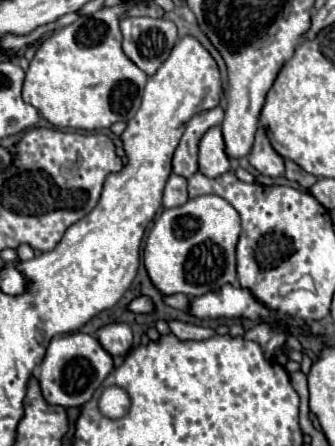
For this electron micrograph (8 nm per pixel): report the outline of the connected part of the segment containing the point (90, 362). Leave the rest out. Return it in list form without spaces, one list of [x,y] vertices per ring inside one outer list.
[[[75,332],[67,336],[55,336],[47,348],[45,360],[39,364],[39,386],[43,392],[43,398],[51,406],[63,406],[63,408],[79,408],[87,400],[91,400],[93,392],[103,384],[105,376],[113,370],[111,356],[101,348],[97,338]]]

